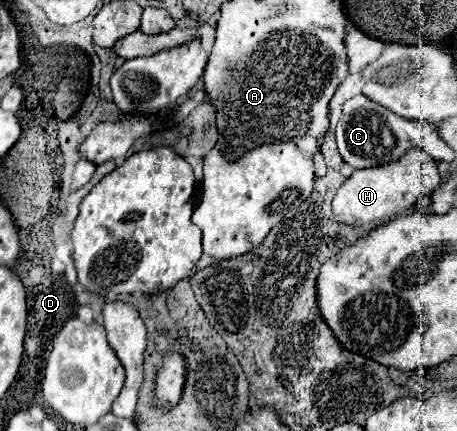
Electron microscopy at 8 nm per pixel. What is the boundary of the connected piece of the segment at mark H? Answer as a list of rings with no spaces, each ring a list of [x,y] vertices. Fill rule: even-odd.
[[[410,149],[398,161],[368,169],[356,169],[342,183],[336,197],[332,199],[332,211],[338,221],[348,225],[384,223],[390,221],[394,215],[412,209],[416,201],[424,195],[430,195],[432,189],[436,189],[436,185],[440,185],[440,173],[436,161],[422,149]]]

